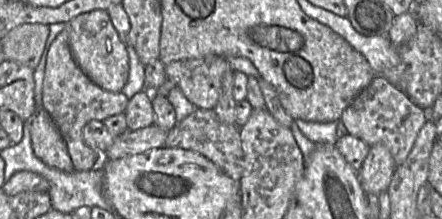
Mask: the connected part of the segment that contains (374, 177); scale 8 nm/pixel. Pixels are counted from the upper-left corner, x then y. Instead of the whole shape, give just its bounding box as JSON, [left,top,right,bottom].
[359,144,395,196]

